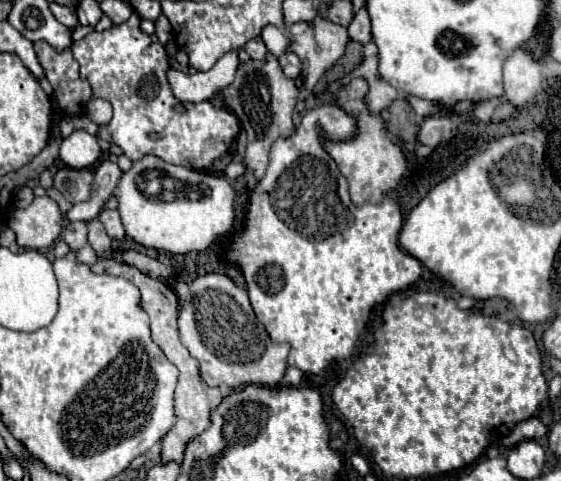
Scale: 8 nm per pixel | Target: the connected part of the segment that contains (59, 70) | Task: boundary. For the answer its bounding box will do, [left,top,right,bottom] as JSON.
[34,43,92,115]

